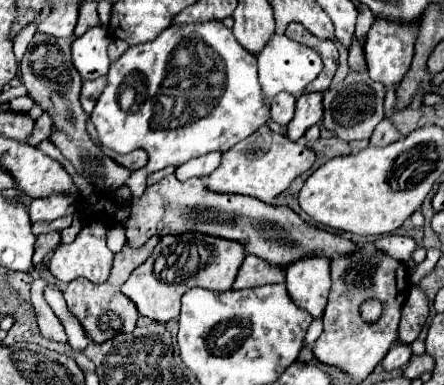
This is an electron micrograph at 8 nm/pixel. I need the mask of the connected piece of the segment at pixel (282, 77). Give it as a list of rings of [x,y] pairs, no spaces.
[[[274,33],[270,41],[264,45],[264,49],[258,53],[258,73],[260,73],[260,87],[264,93],[264,105],[270,107],[272,99],[280,91],[288,91],[298,97],[320,71],[322,71],[322,59],[314,49],[298,45],[296,41],[290,41],[286,35]]]

